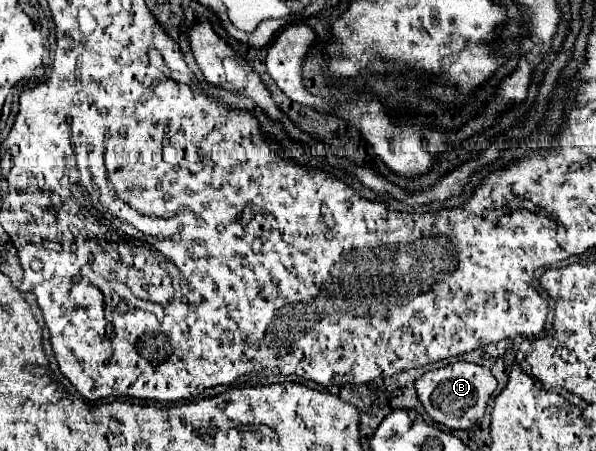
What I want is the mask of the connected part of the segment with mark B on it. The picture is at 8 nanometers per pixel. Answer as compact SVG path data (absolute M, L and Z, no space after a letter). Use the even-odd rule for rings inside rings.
M454 362L444 368L430 370L416 380L416 392L430 418L450 430L476 428L484 418L488 400L494 390L496 390L496 378L492 376L492 372L484 366L468 362Z

